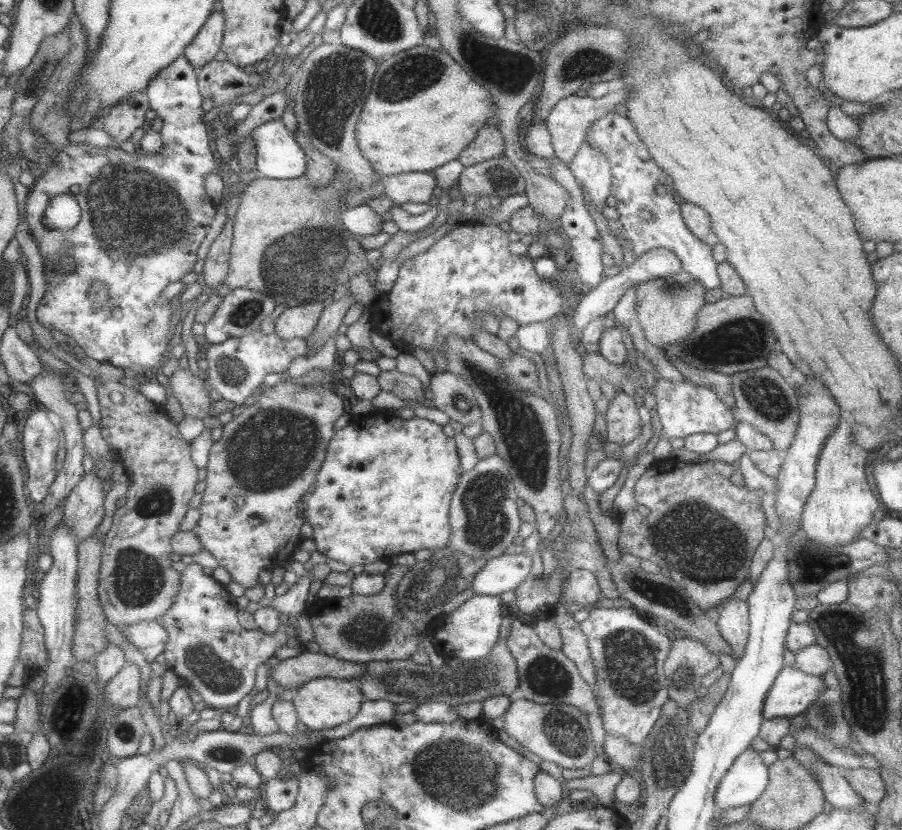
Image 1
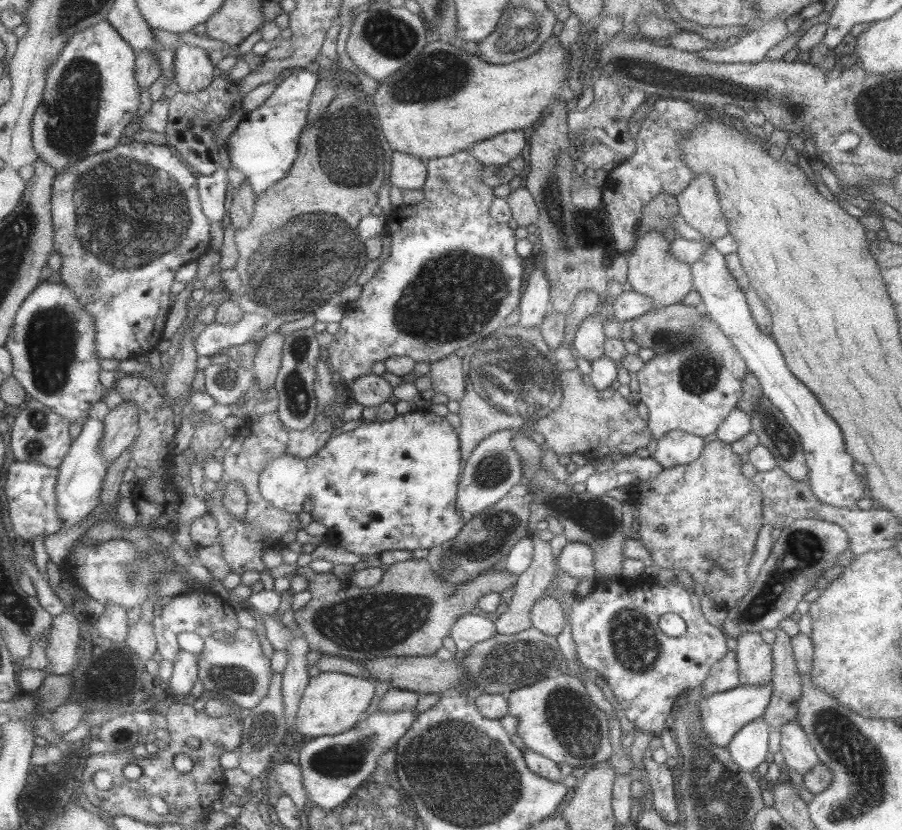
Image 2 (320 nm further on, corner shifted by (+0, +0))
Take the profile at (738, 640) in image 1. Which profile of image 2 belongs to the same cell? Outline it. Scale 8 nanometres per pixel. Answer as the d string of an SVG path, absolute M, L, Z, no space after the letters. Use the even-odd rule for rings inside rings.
M745 633L736 639L736 663L741 685L763 686L772 677L772 654L759 633Z

